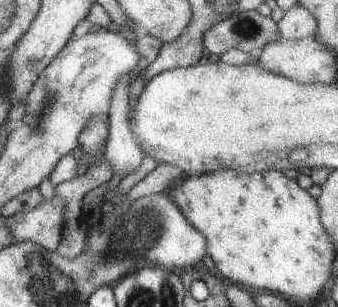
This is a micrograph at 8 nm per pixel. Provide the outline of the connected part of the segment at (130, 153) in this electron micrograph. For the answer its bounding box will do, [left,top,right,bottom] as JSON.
[105,75,144,177]

